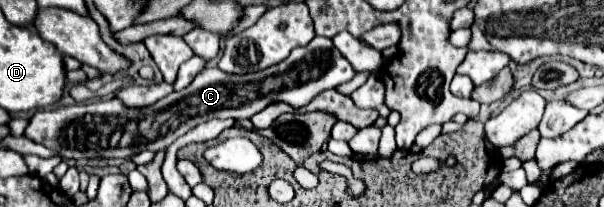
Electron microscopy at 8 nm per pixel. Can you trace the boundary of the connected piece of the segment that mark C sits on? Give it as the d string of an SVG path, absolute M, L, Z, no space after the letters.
M316 36L308 46L294 48L286 60L260 72L226 74L220 68L206 66L188 88L172 92L146 108L128 108L122 100L112 98L106 102L88 102L52 110L38 110L32 116L24 136L58 150L66 160L96 156L124 158L126 148L132 148L134 152L158 152L168 148L176 138L184 136L198 124L208 122L212 118L252 118L256 112L264 110L268 104L274 102L284 102L292 108L302 108L312 102L312 98L320 92L348 82L350 78L354 78L354 74L356 72L352 72L352 66L336 50L332 40Z

